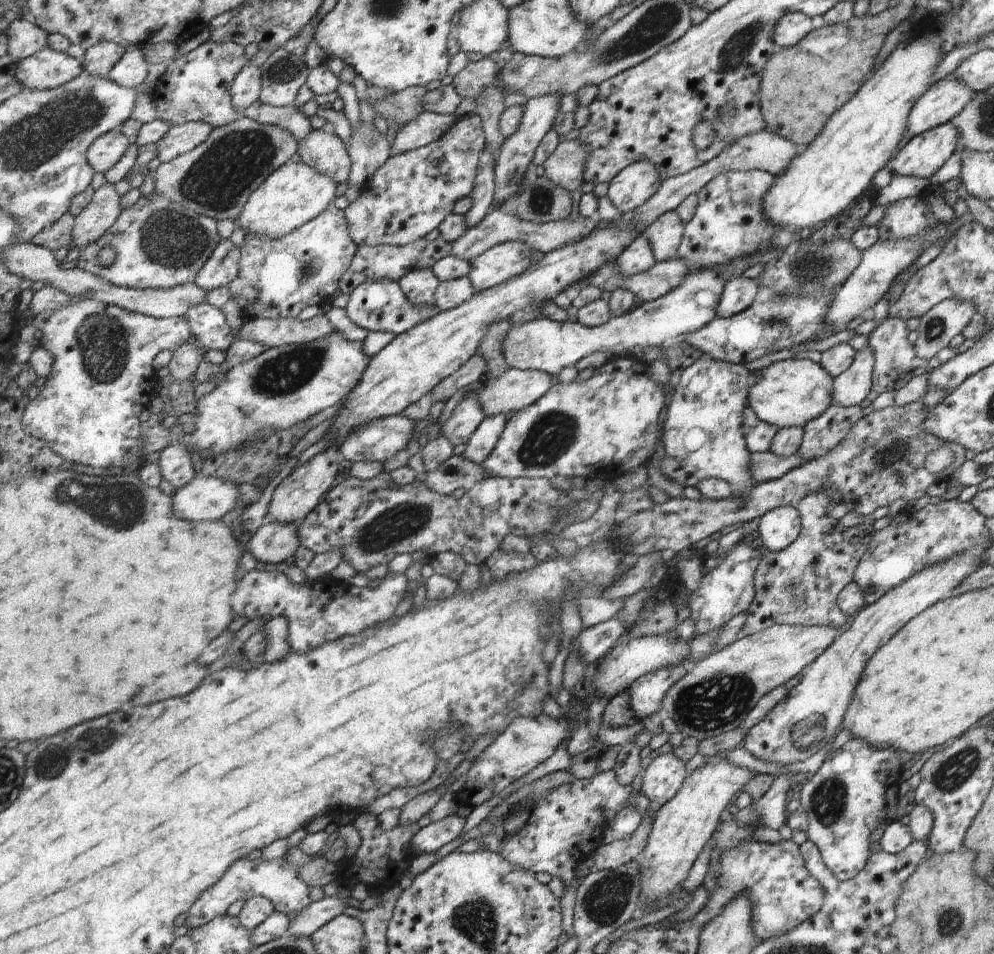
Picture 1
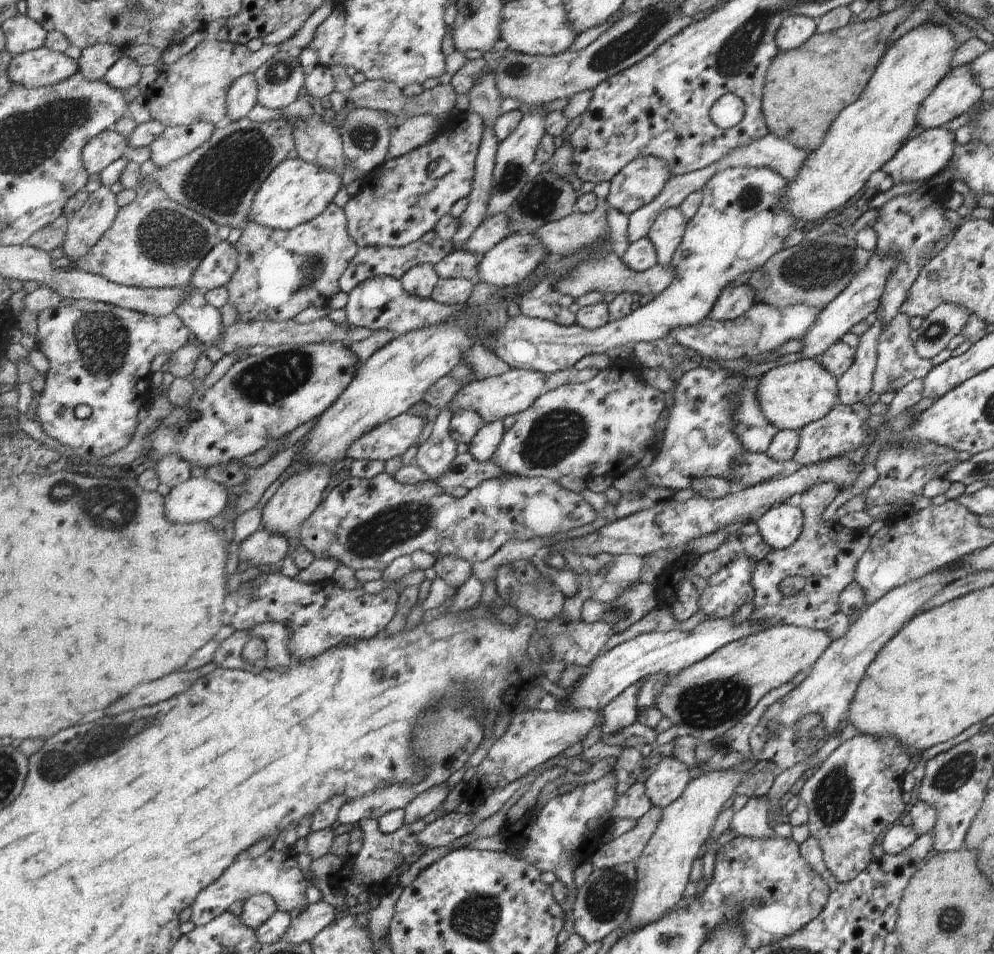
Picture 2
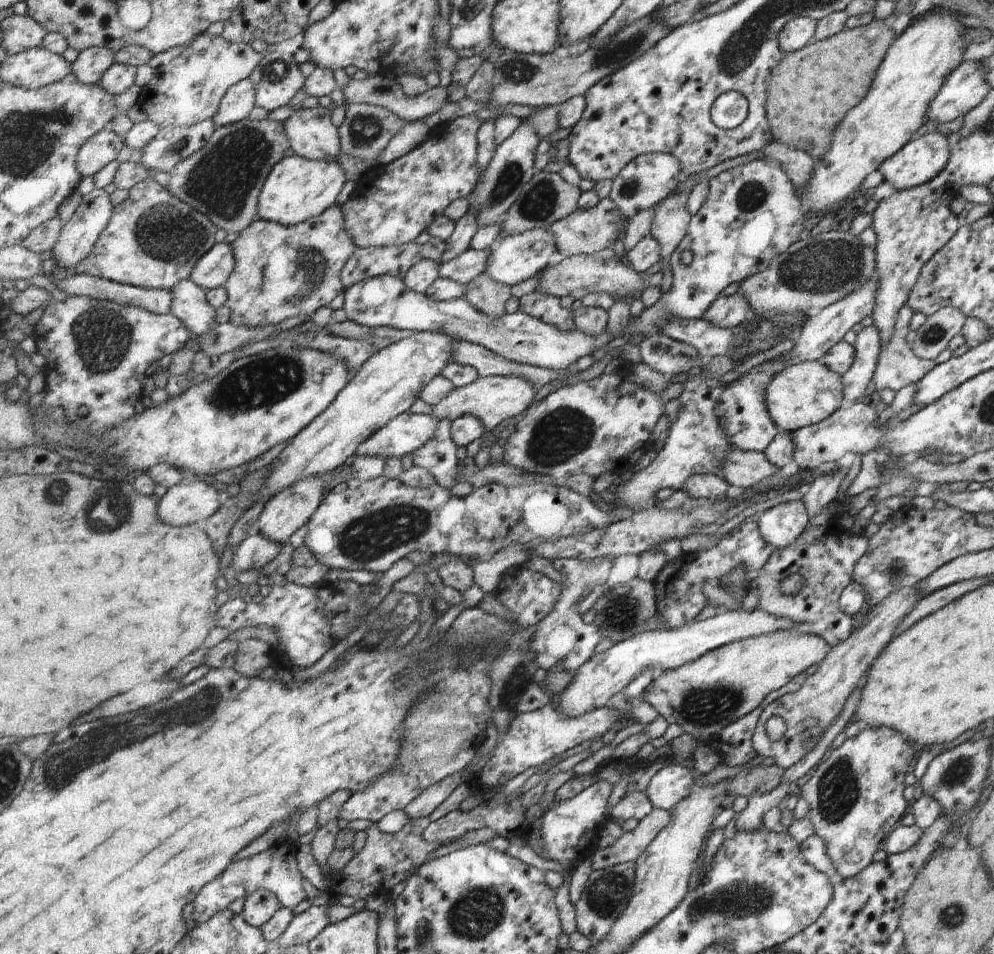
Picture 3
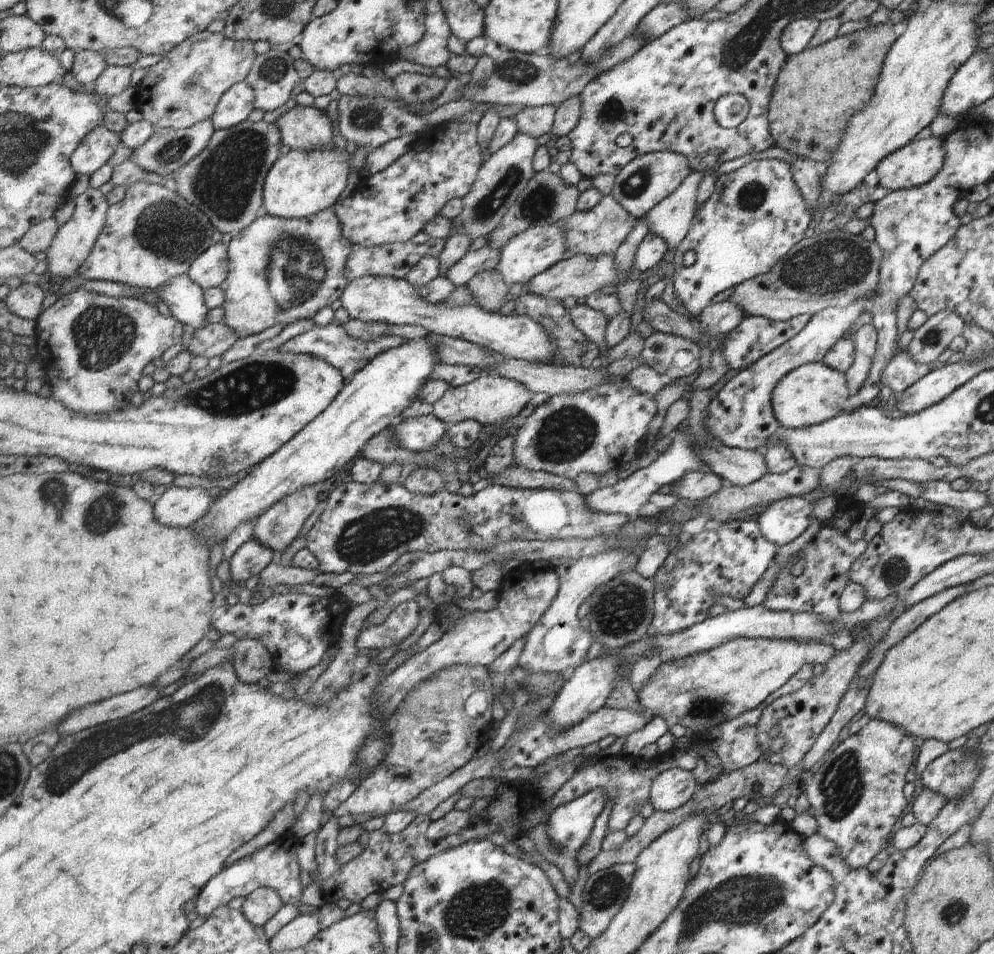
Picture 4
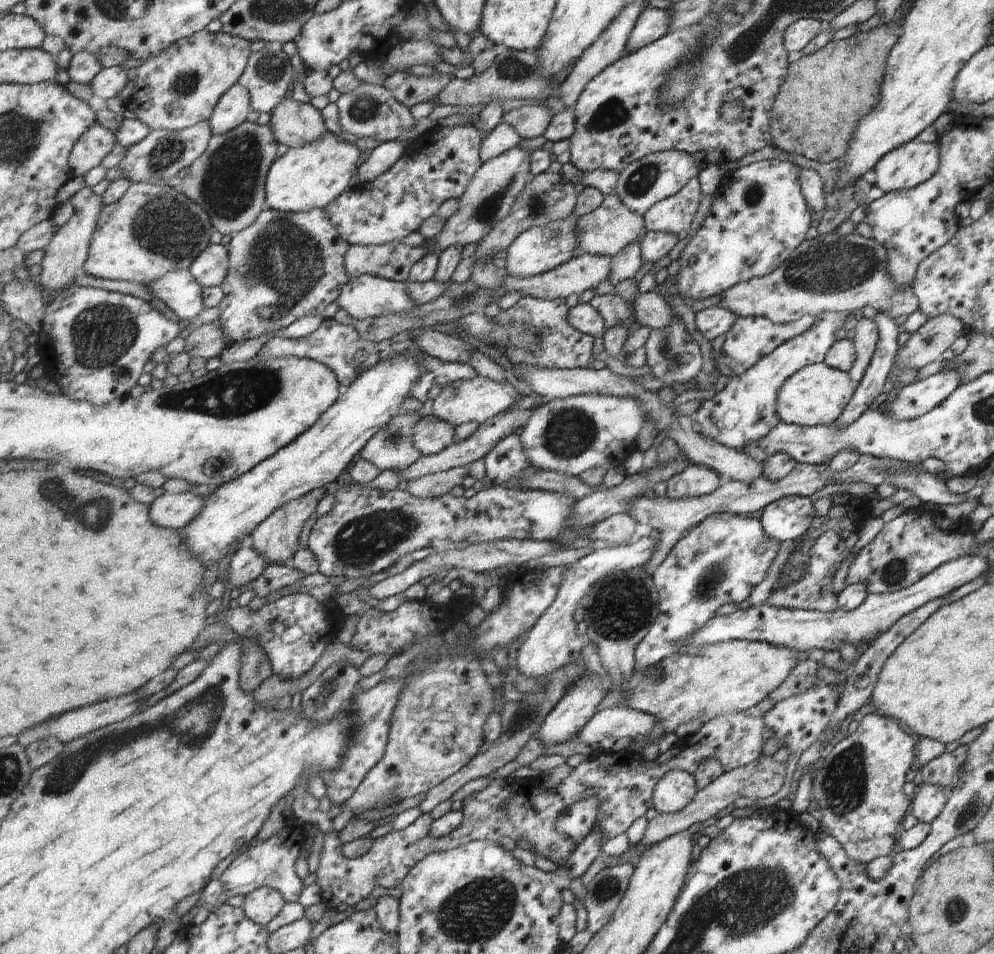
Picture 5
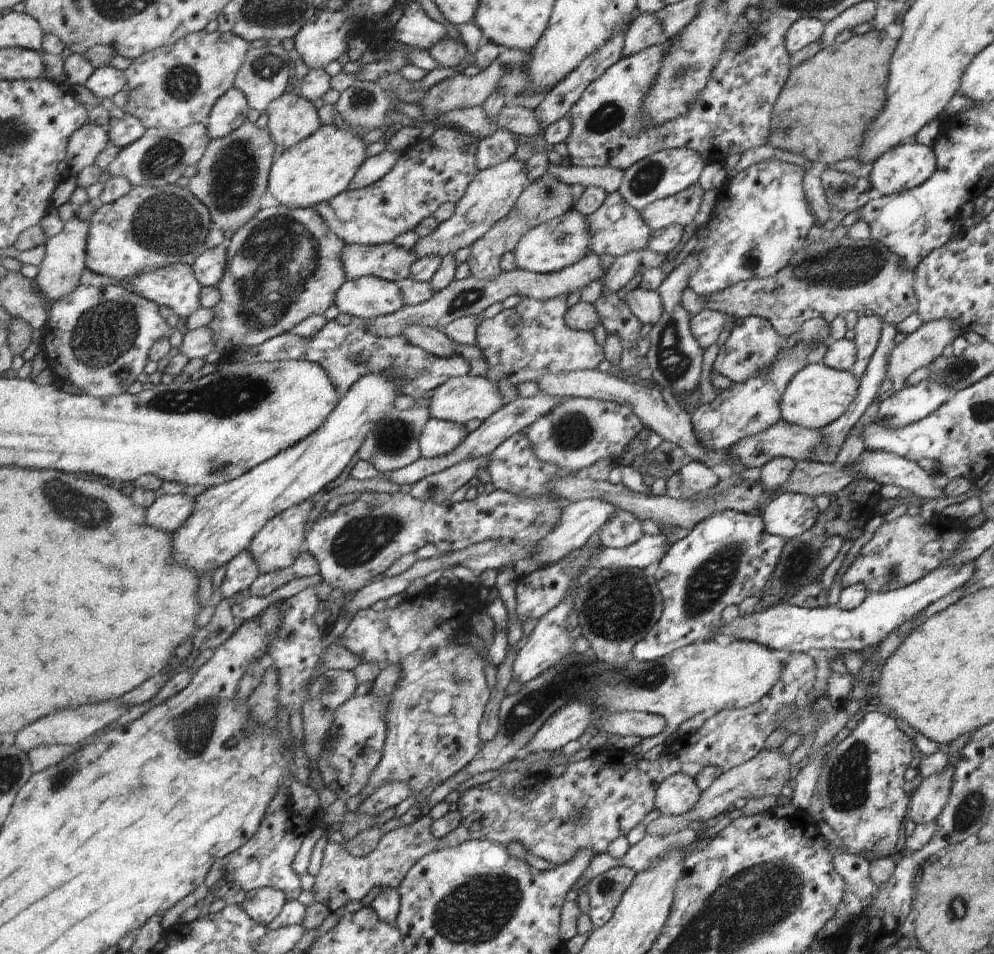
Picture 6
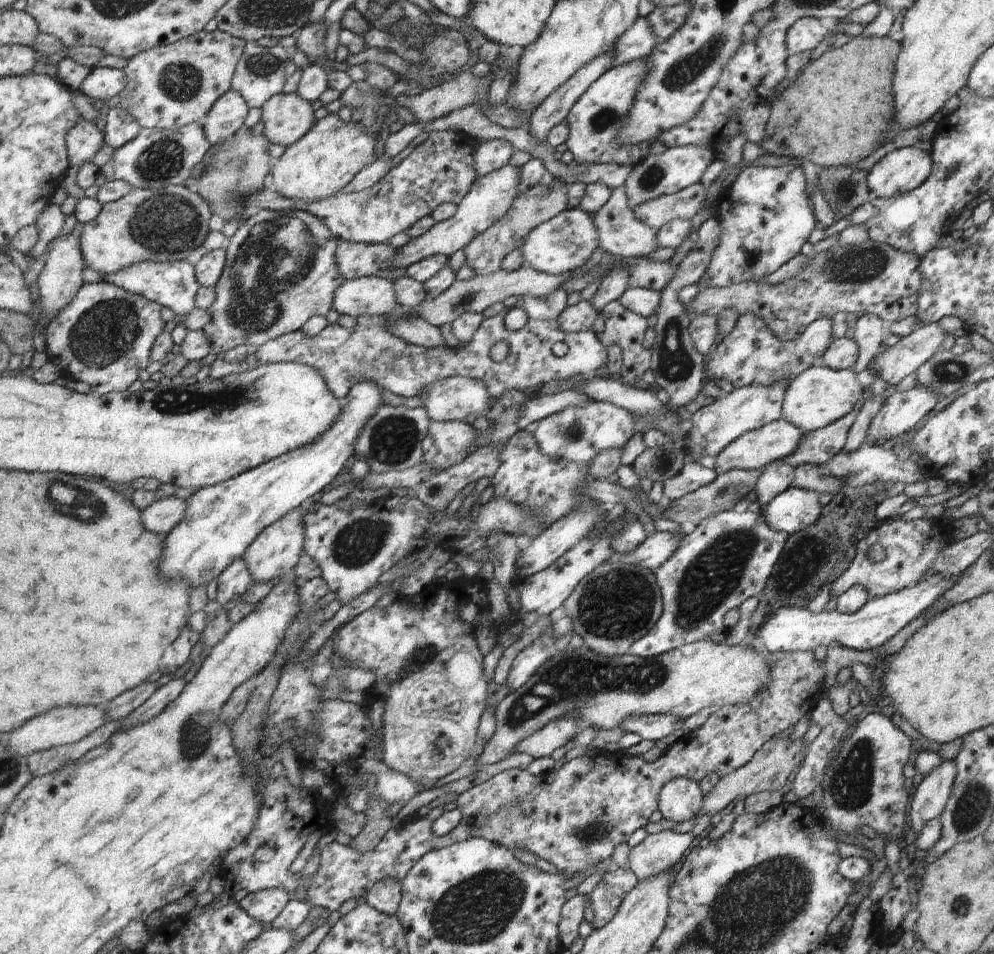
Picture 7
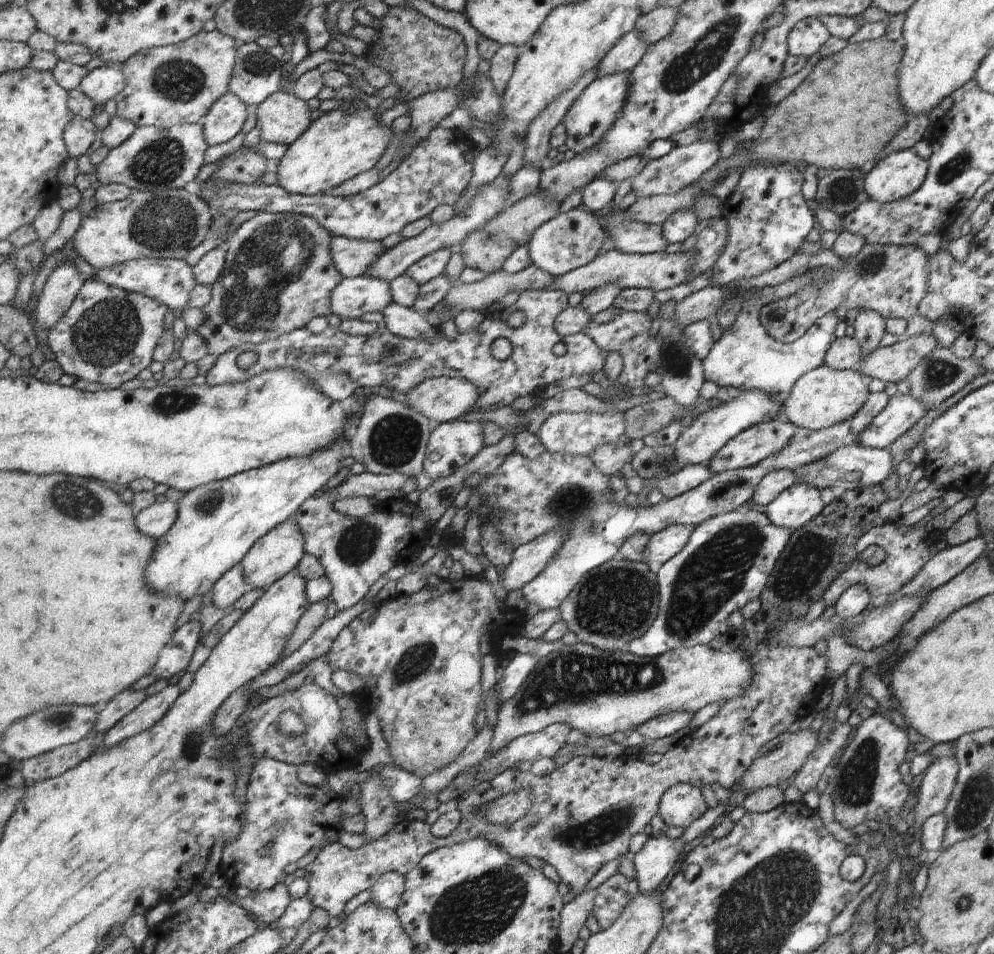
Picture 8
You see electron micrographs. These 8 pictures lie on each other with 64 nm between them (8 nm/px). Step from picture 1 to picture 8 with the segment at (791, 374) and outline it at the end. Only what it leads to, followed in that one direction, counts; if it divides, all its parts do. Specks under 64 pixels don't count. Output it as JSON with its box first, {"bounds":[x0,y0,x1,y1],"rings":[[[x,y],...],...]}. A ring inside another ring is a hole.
{"bounds":[782,366,870,431],"rings":[[[827,366],[809,370],[801,374],[789,390],[789,396],[782,403],[784,420],[796,428],[809,431],[822,430],[839,422],[851,419],[867,400],[870,392],[861,381],[859,374],[851,369],[832,370]]]}

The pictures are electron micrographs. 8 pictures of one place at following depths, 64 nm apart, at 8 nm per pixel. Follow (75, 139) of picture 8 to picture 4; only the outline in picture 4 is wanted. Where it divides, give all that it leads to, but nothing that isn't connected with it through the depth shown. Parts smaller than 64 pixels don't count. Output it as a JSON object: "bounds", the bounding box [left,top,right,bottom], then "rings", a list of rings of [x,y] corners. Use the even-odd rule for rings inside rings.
{"bounds":[71,124,121,176],"rings":[[[104,124],[98,126],[71,155],[71,164],[76,174],[91,176],[112,159],[121,145],[119,134],[109,130]]]}

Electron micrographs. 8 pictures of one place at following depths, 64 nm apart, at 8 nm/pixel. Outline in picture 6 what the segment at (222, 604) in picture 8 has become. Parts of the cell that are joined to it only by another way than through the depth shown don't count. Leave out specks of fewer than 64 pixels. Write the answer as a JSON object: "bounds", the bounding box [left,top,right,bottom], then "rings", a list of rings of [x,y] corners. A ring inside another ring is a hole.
{"bounds":[219,550,260,599],"rings":[[[249,550],[237,556],[226,568],[226,576],[219,588],[221,596],[225,599],[239,592],[246,594],[260,576],[259,568]]]}

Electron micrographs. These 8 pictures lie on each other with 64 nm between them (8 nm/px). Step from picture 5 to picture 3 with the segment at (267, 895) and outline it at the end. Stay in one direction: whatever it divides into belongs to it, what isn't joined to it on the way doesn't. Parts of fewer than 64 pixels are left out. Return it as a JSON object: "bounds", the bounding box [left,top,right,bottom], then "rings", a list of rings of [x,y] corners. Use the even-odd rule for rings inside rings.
{"bounds":[242,889,282,928],"rings":[[[259,889],[244,902],[242,915],[255,928],[266,925],[282,907],[279,897],[270,890]]]}

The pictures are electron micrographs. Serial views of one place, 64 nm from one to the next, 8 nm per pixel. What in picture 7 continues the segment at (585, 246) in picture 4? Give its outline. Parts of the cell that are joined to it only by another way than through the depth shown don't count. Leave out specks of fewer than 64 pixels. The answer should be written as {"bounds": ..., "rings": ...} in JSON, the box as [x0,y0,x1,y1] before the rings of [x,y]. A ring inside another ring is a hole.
{"bounds":[593,185,659,259],"rings":[[[625,185],[613,191],[609,202],[593,215],[595,227],[599,232],[599,248],[605,252],[622,259],[631,257],[644,257],[655,250],[659,250],[659,240],[657,240],[658,230],[647,226],[643,220],[639,220],[635,214],[635,208],[629,207],[630,201],[625,192]]]}

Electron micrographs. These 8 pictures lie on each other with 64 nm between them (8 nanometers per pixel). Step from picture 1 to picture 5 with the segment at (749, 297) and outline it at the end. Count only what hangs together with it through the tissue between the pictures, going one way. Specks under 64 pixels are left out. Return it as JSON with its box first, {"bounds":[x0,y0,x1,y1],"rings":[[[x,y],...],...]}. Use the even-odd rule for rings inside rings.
{"bounds":[693,306,739,341],"rings":[[[711,306],[695,312],[693,324],[695,329],[706,341],[712,341],[721,334],[726,334],[729,328],[738,322],[739,318],[721,306]]]}

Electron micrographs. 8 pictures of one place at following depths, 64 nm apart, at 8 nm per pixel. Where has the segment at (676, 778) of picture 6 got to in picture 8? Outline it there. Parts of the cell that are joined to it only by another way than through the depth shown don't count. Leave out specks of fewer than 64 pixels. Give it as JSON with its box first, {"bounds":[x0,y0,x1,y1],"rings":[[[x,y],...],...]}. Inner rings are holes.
{"bounds":[660,782,707,828],"rings":[[[679,782],[671,786],[666,794],[663,794],[660,815],[668,827],[687,828],[705,810],[707,808],[703,804],[699,789],[687,782]]]}

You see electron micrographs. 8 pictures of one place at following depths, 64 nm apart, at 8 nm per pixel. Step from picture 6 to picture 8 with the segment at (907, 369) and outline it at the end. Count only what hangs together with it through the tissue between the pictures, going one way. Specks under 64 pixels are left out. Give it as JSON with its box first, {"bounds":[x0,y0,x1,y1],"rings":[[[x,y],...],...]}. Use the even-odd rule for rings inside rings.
{"bounds":[853,332,938,383],"rings":[[[933,332],[917,334],[903,338],[896,344],[878,347],[865,360],[861,360],[853,369],[859,374],[879,379],[884,383],[898,382],[908,377],[909,372],[938,348],[937,338]]]}

